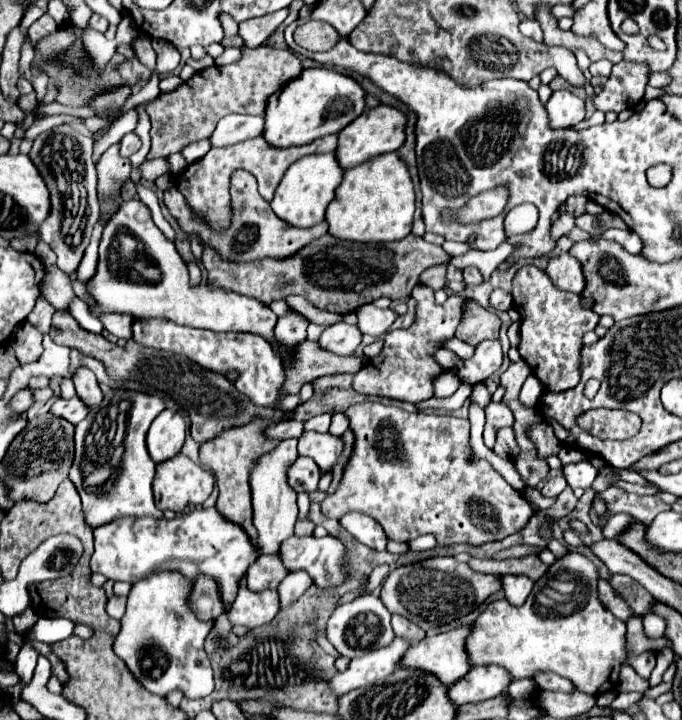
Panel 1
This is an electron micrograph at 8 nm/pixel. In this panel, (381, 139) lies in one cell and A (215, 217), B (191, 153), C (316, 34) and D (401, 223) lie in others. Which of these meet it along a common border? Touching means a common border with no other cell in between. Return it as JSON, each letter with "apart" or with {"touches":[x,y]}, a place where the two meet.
{"A":{"touches":[337,143]},"B":"apart","C":"apart","D":{"touches":[369,159]}}

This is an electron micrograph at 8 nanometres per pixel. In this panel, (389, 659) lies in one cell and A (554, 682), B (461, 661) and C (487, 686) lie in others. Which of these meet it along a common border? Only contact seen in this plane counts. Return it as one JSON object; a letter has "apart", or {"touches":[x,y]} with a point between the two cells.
{"A":"apart","B":{"touches":[403,655]},"C":"apart"}

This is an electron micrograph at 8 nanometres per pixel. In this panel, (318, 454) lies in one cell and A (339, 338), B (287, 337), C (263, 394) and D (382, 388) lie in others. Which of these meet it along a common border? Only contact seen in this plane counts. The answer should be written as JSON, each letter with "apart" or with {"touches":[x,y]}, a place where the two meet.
{"A":"apart","B":"apart","C":"apart","D":"apart"}

